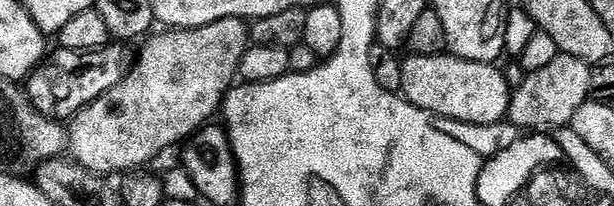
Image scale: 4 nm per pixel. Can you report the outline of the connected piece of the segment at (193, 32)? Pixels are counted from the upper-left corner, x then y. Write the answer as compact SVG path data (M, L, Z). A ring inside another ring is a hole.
M225 18L200 28L167 29L162 33L166 34L155 33L145 43L147 46L143 48L142 54L140 50L123 82L97 98L91 106L84 107L69 123L69 149L72 154L74 150L73 157L82 167L91 170L93 174L118 176L127 170L145 167L161 150L166 150L177 142L177 146L185 143L213 119L210 118L213 114L219 113L226 101L227 91L235 85L240 56L244 56L248 45L248 26L243 19Z

